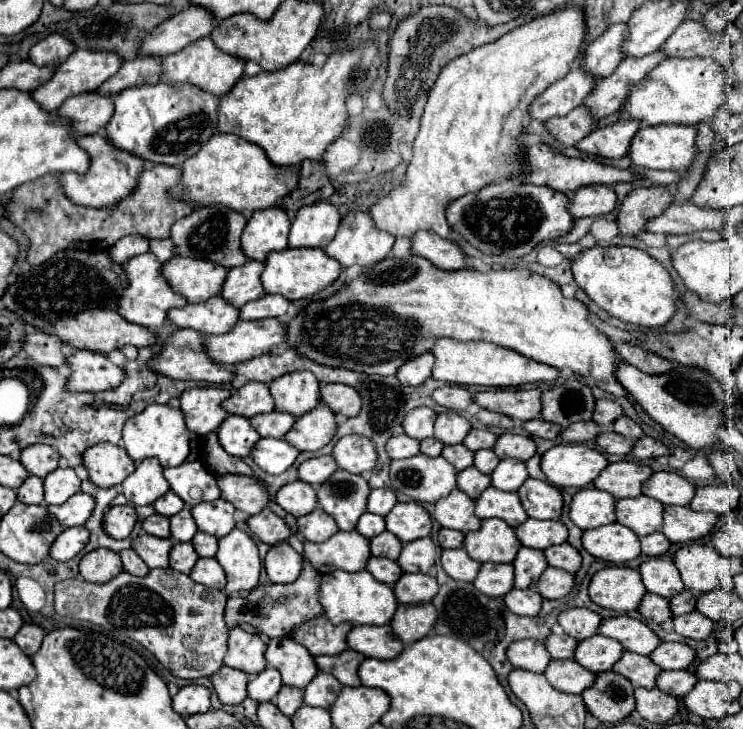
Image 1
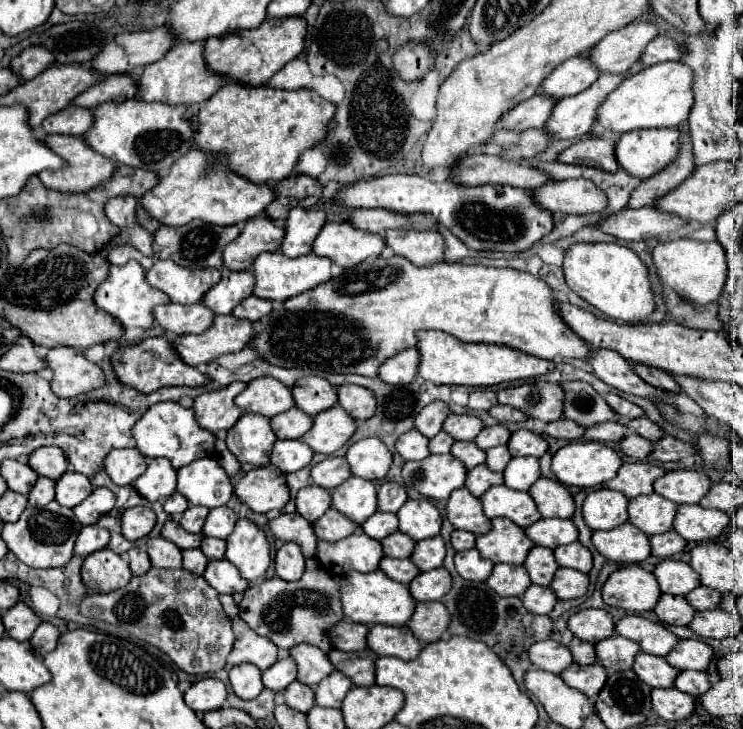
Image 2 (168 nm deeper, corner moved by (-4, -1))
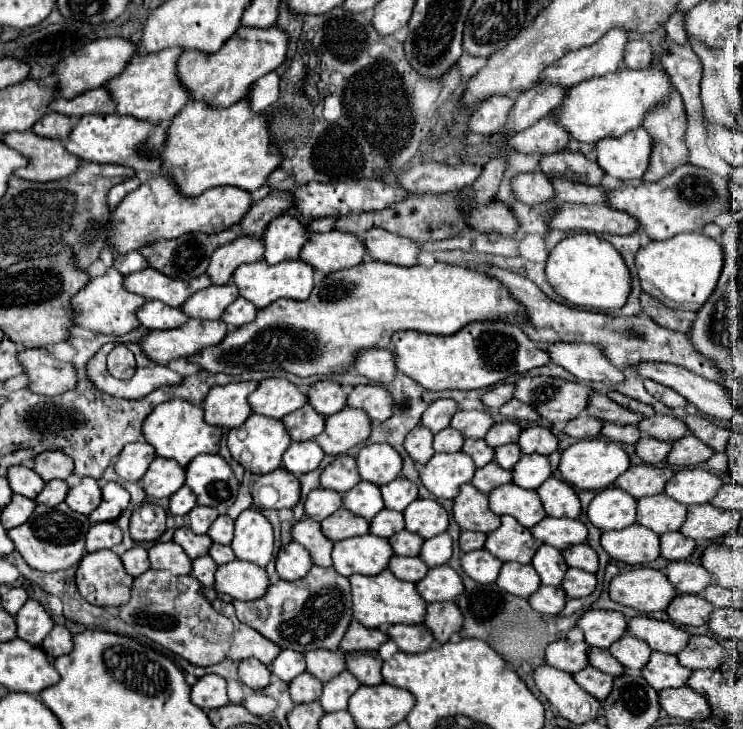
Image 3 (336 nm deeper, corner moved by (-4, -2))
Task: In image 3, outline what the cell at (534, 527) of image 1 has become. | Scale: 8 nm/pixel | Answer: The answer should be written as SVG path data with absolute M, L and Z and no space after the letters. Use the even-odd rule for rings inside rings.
M547 516L531 528L531 534L543 544L555 546L557 550L565 550L587 540L587 526L581 520Z

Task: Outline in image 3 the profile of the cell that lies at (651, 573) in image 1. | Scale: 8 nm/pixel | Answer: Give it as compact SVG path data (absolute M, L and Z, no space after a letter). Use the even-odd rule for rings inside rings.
M685 560L669 562L665 574L669 582L683 594L699 594L713 582L713 576L701 564L693 564Z

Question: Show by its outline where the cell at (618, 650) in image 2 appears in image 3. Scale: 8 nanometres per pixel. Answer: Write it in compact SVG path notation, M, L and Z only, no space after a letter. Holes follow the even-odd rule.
M625 634L623 638L619 638L615 644L611 644L609 652L619 658L619 662L627 668L627 670L641 670L651 656L651 648L645 640L635 638L631 634Z

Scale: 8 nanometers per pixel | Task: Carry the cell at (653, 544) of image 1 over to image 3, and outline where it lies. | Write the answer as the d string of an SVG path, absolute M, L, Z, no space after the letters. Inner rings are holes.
M667 532L661 536L661 556L667 560L687 560L695 546L695 540L685 538L681 532Z

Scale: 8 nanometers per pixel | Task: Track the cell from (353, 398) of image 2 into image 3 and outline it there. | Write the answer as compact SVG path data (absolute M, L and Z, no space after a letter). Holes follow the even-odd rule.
M355 386L347 398L347 406L365 410L375 422L385 422L393 414L391 392L383 386Z

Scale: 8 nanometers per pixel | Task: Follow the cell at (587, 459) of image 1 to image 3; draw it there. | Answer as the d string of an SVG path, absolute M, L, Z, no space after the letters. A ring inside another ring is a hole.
M593 438L593 440L581 440L573 446L569 446L559 464L559 472L563 480L579 490L603 490L611 486L625 470L629 468L629 456L621 448L621 444L605 440L605 438Z

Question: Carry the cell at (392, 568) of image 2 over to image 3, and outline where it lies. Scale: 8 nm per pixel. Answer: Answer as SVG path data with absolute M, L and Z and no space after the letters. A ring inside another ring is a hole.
M393 556L389 562L389 570L399 578L399 580L407 580L407 582L419 582L421 578L425 578L427 574L427 564L415 556L415 558L407 558L407 556Z

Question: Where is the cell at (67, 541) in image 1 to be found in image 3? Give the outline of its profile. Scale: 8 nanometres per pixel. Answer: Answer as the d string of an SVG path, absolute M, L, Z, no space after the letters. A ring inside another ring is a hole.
M97 522L87 532L87 552L113 548L121 544L123 532L115 522Z

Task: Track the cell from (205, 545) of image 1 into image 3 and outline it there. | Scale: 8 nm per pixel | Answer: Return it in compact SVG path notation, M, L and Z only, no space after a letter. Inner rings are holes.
M213 544L209 550L209 556L217 562L217 564L227 564L235 560L235 552L229 546L221 546L221 544Z

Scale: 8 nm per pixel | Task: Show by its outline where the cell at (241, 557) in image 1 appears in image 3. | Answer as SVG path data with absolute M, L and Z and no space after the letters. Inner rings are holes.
M255 508L243 510L235 520L235 538L231 548L239 560L249 560L265 568L273 556L271 522Z

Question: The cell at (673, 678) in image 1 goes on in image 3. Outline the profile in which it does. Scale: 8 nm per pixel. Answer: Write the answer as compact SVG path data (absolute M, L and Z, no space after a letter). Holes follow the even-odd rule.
M695 670L695 672L691 674L691 678L689 678L687 684L689 684L693 690L697 690L699 694L707 696L709 692L717 690L723 682L725 682L725 676L723 676L723 672L719 672L719 670Z

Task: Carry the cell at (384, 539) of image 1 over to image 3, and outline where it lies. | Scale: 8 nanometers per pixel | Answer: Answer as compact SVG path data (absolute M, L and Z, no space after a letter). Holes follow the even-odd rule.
M401 530L395 536L391 536L389 542L391 542L395 554L399 554L399 556L419 556L425 540L419 534L413 534L409 530Z

